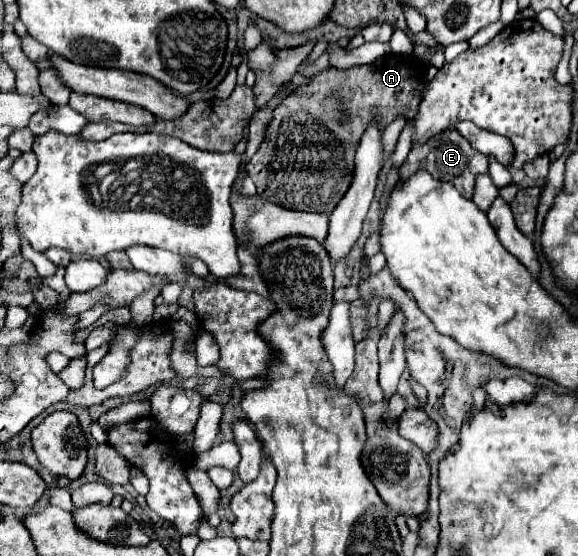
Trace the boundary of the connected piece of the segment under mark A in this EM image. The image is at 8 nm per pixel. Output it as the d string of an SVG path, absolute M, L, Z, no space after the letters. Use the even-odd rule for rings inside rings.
M388 54L366 66L354 66L350 70L326 68L316 74L306 86L300 86L282 104L278 104L274 110L274 120L268 126L266 140L246 162L246 172L256 184L256 194L282 208L330 214L342 200L342 194L346 194L350 188L350 174L354 174L354 154L366 126L378 118L378 126L384 130L396 118L414 118L424 88L424 74L426 64L418 58L412 60L410 54Z

